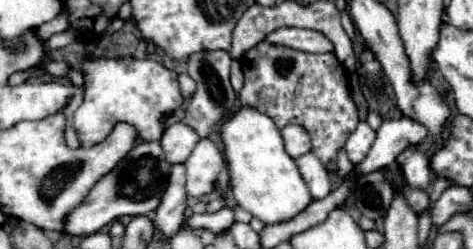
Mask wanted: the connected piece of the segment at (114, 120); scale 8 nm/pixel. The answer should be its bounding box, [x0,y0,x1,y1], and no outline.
[74,58,182,148]

